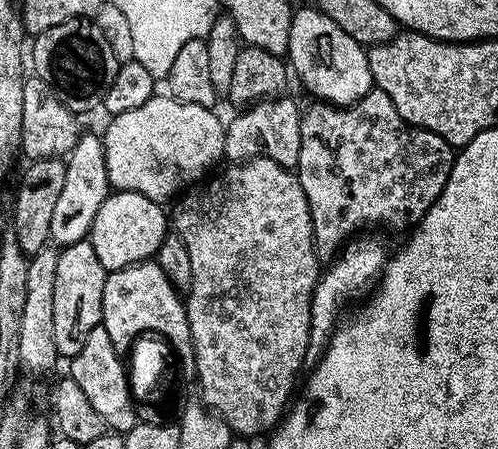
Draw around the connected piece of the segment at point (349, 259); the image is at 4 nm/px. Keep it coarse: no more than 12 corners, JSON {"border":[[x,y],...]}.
{"border":[[356,236],[322,270],[311,300],[308,362],[318,361],[343,304],[387,264],[377,238]]}

